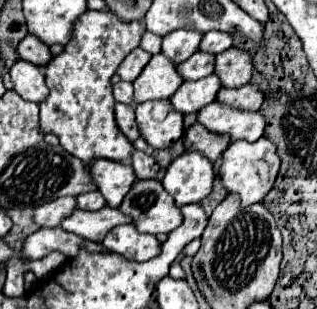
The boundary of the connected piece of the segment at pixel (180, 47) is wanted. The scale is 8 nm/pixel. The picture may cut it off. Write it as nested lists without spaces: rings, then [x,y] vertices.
[[[177,29],[163,39],[163,53],[173,61],[173,63],[183,63],[189,59],[195,51],[197,45],[201,43],[201,33],[189,31],[189,29]]]

